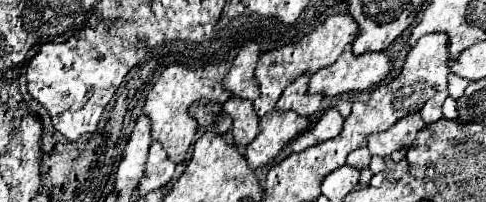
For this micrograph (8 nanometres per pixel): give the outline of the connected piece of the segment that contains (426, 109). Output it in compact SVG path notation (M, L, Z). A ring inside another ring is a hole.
M442 91L442 93L436 93L432 99L428 99L424 103L424 107L418 111L424 123L434 123L434 121L442 119L442 103L444 103L446 97L448 97L448 93Z

